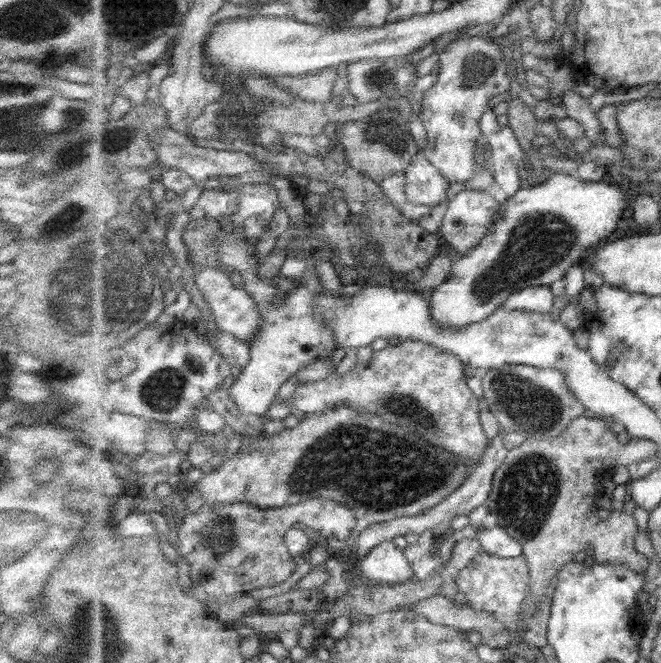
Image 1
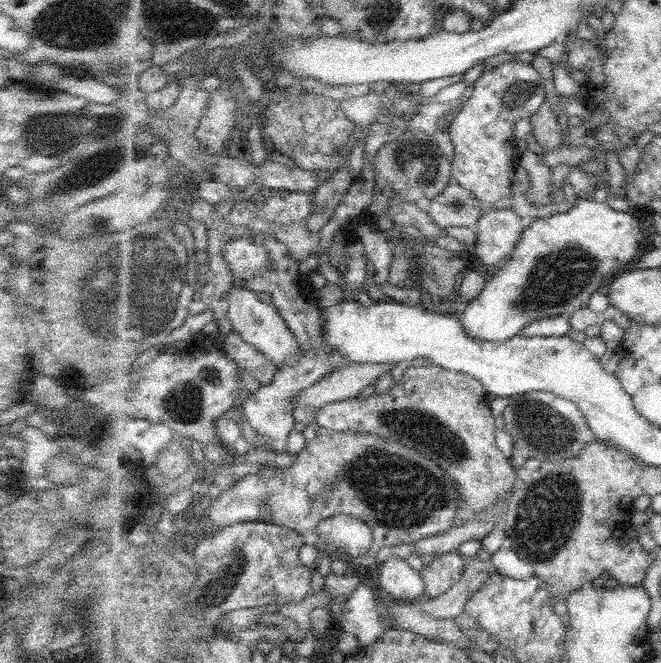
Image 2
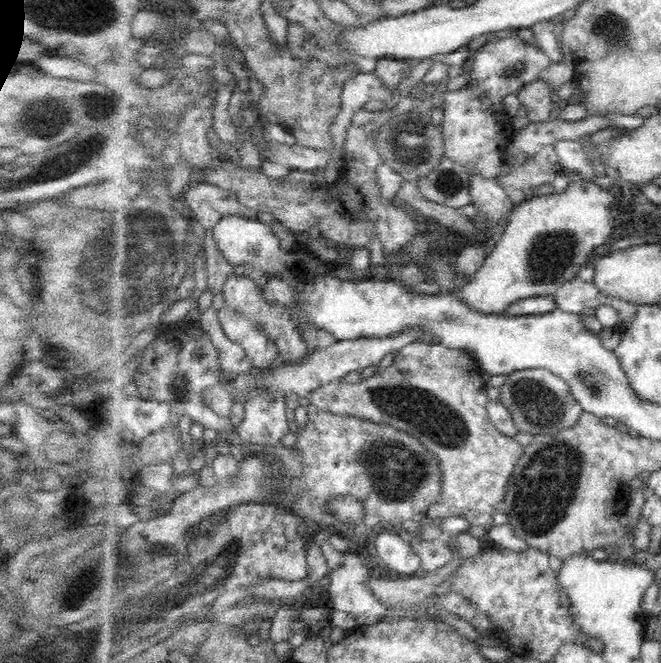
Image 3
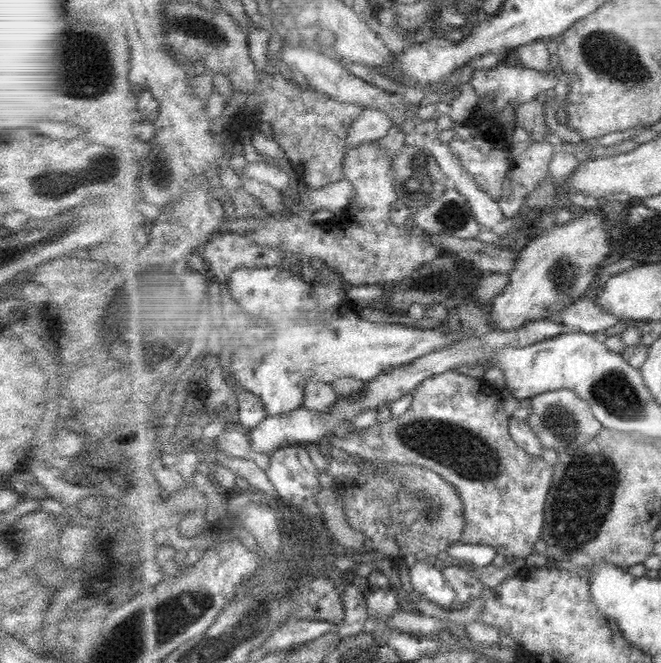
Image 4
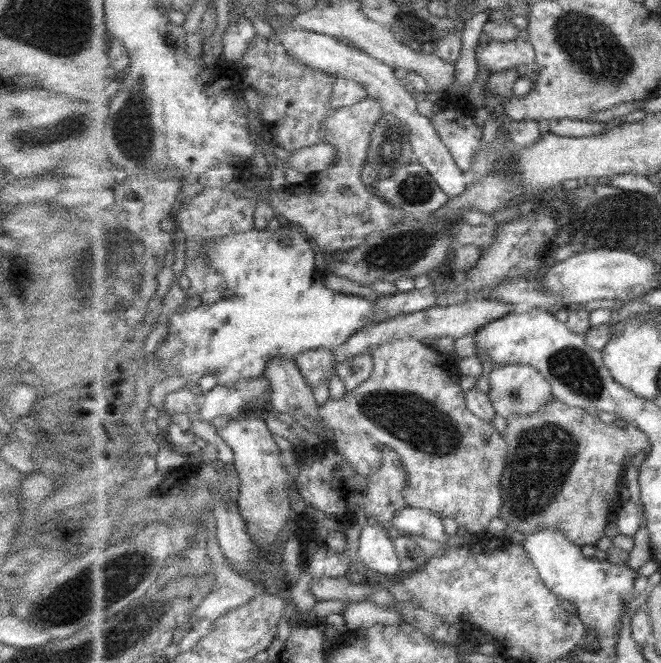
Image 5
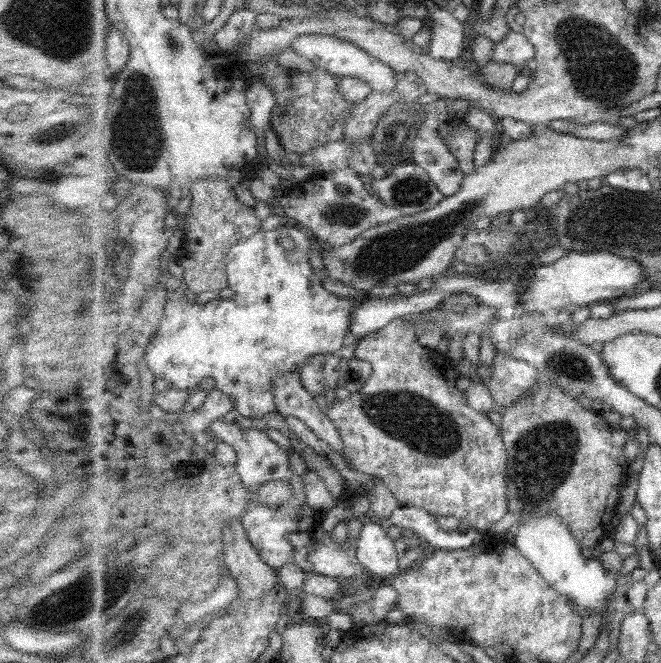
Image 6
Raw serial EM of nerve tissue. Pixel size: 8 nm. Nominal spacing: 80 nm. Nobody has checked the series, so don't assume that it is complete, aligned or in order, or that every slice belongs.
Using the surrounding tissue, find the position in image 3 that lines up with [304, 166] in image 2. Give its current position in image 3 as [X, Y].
[297, 144]

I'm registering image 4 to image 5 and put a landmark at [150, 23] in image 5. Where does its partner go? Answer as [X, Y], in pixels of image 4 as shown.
[174, 65]

